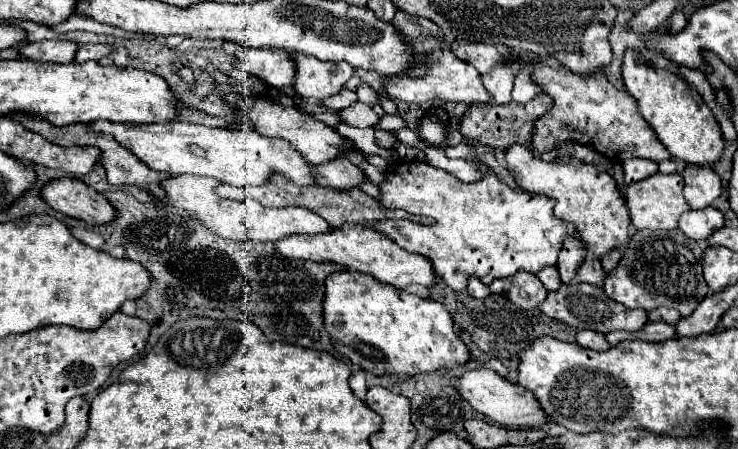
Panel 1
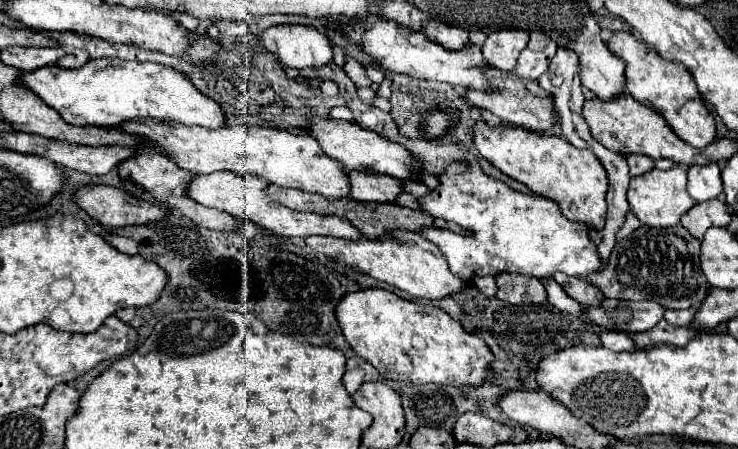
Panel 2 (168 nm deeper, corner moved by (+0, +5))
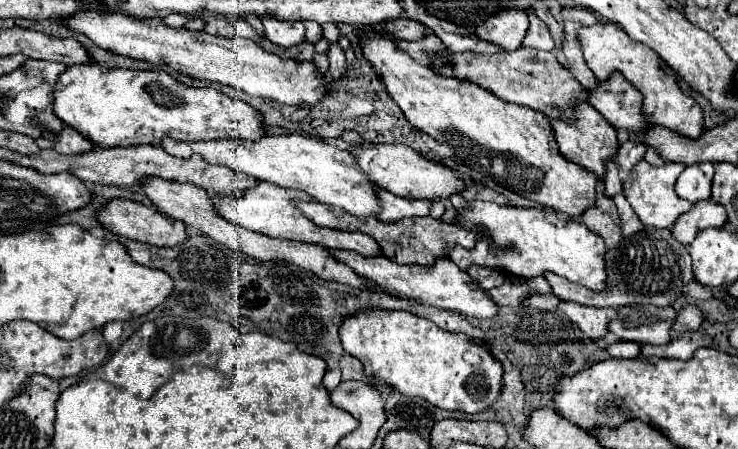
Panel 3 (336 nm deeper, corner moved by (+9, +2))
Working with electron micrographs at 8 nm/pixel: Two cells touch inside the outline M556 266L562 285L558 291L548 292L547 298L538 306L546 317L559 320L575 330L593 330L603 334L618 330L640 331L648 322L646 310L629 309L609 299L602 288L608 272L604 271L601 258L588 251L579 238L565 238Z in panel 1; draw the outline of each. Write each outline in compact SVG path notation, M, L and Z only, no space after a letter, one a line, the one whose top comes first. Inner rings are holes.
M574 237L565 238L556 266L562 284L588 283L602 288L608 274L604 271L601 258Z
M562 284L555 292L548 292L547 298L538 306L550 319L559 320L575 330L593 330L607 334L612 331L640 331L648 322L648 312L642 308L629 309L625 305L609 299L603 288L580 284Z

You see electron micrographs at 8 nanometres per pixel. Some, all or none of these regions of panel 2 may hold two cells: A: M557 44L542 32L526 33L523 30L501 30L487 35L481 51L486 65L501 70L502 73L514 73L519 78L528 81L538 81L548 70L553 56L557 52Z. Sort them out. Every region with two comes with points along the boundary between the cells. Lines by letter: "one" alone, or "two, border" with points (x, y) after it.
A: two, border (530, 33), (528, 41), (517, 58), (514, 72)

